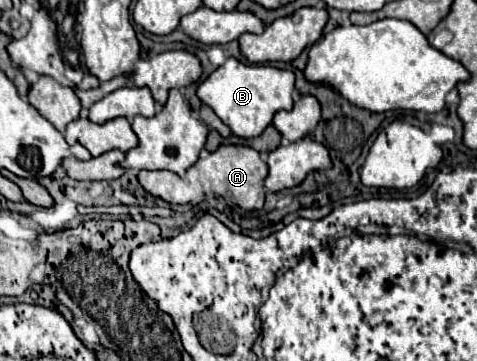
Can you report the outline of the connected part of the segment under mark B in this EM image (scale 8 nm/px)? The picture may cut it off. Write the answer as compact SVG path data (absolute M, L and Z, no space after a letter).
M229 57L203 83L199 83L197 97L215 111L233 135L249 139L261 135L277 111L289 111L293 107L293 89L295 75L291 71L271 65L245 65L235 57Z

